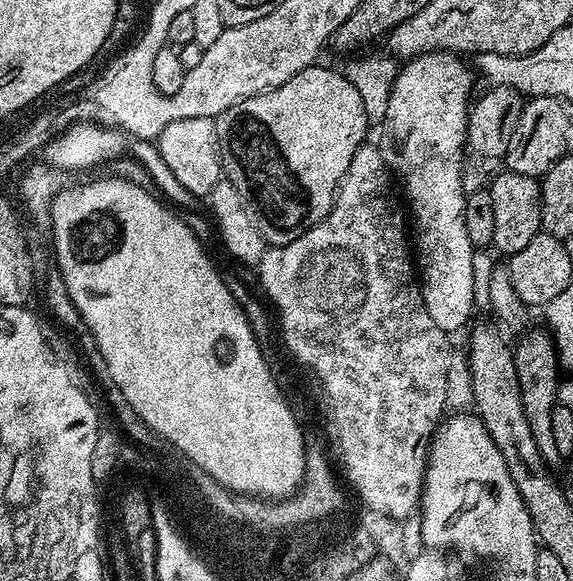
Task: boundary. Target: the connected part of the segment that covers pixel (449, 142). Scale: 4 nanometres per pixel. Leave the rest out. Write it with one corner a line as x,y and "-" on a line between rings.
432,50
429,52
422,52
419,56
412,56
406,61
407,64
398,69
395,73
395,80
392,82
391,93
388,96
387,109
385,110
384,118
381,123
381,130
383,130
383,140
381,147
383,150
383,157
387,163
388,168
392,173
403,183
403,192
407,195
407,204
411,207
411,216
409,212
409,220
415,223
415,232
413,228
413,252
417,257
417,272
421,277
421,291
423,294
423,305
425,310
429,310
429,318
433,318
433,322
437,322
437,326
441,326
441,330
448,334
459,332
463,327
466,329
472,323
471,311
476,311
476,304
474,302
473,292
473,258
477,254
477,249
469,242
469,233
465,231
465,202
467,197
465,195
465,187
463,188
463,152
468,147
466,126
467,117
469,113
469,105
472,103
473,95
471,96
471,72
467,69
467,64
462,55
453,52
441,52

